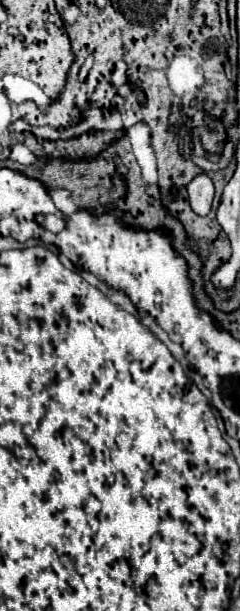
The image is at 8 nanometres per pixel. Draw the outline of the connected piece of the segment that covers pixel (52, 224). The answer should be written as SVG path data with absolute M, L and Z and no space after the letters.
M42 215L35 216L35 221L43 228L53 233L61 232L66 225L66 219L61 215Z

